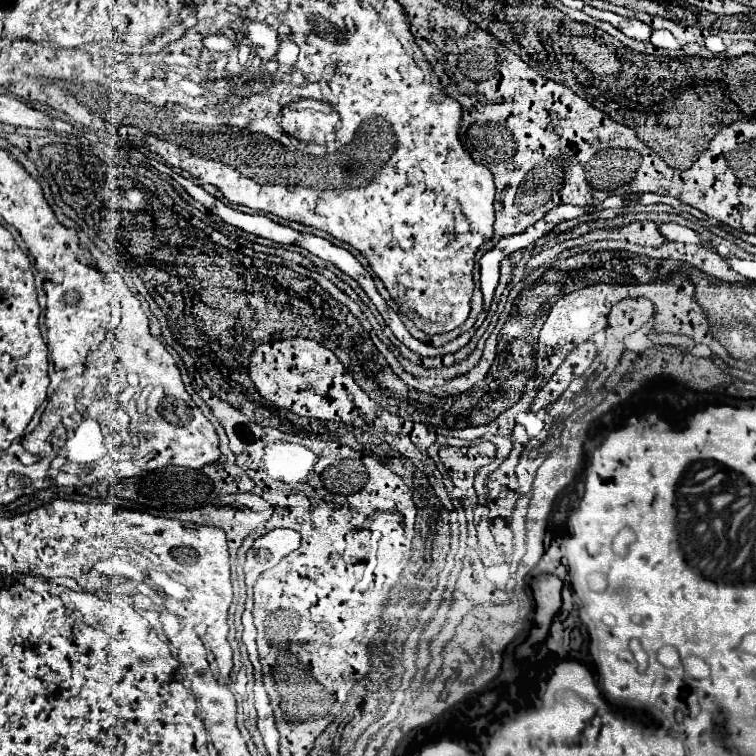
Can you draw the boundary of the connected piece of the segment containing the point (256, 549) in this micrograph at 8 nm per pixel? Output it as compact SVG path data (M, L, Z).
M273 529L259 537L247 551L247 561L279 561L301 545L301 535L291 529Z

